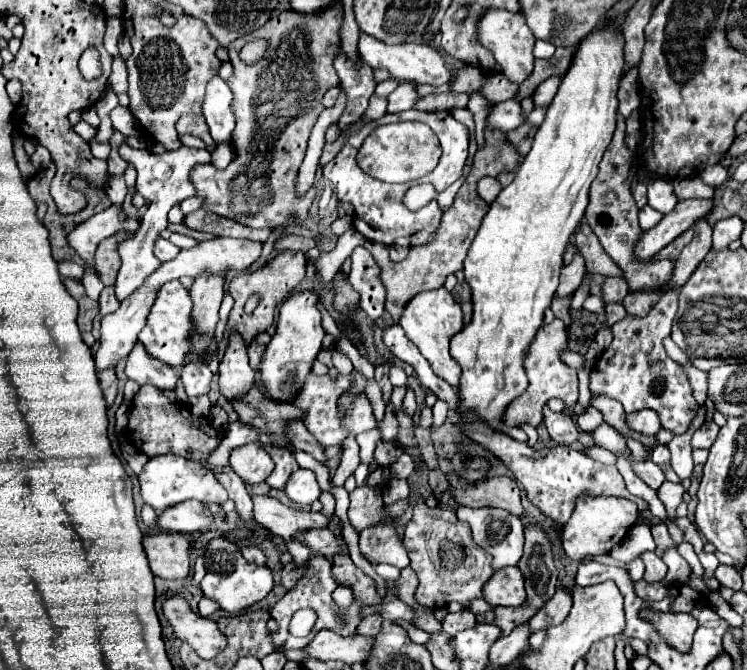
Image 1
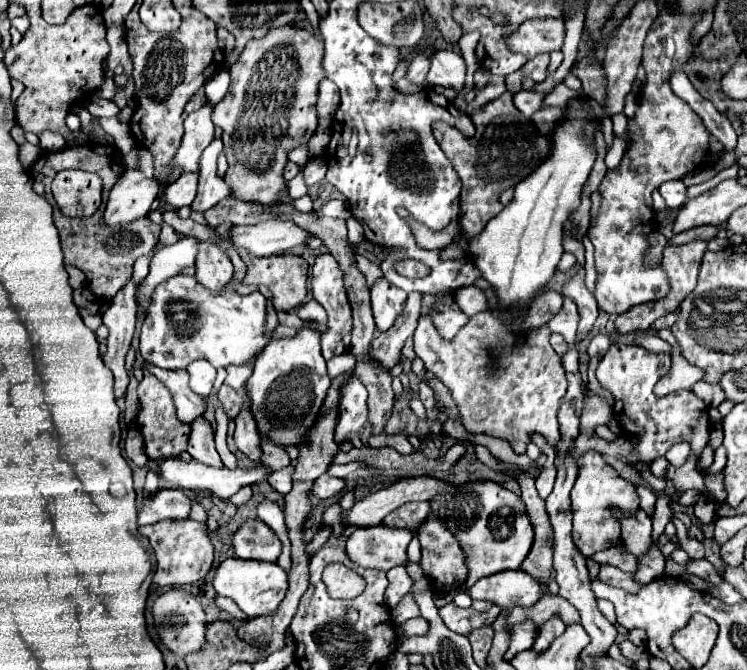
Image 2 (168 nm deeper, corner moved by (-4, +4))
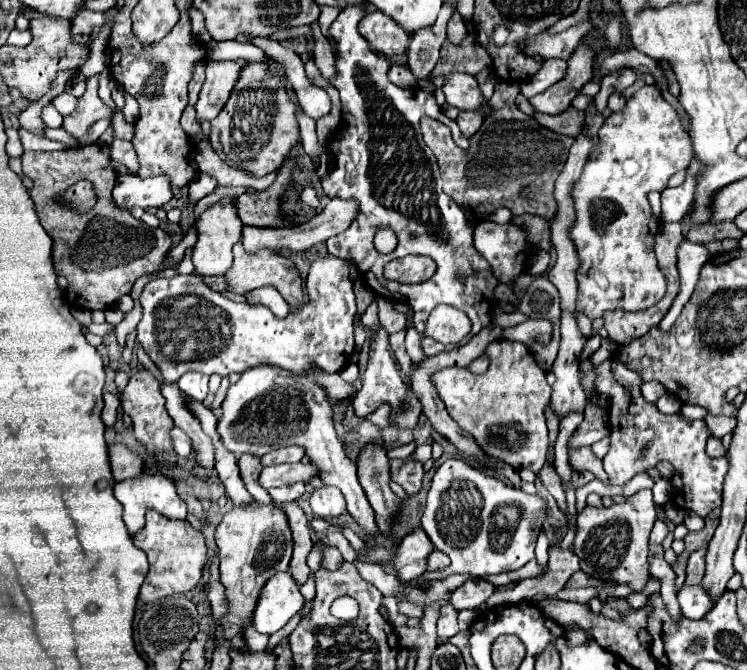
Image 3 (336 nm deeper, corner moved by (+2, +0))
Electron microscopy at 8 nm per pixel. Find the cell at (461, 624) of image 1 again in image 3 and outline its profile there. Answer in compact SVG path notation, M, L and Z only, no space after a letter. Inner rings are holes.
M444 604L440 608L440 618L438 618L438 642L440 644L446 644L452 636L458 634L456 616L458 616L458 612L450 604Z

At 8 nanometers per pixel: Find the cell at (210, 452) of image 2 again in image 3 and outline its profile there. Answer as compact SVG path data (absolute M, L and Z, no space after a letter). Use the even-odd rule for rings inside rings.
M172 428L172 448L178 456L186 458L192 454L192 444L190 438L180 430L180 428Z

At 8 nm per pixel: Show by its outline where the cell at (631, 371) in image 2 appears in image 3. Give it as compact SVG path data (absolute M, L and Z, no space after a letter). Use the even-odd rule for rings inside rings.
M606 360L596 366L596 388L608 392L612 402L610 412L610 452L604 456L604 470L612 486L622 486L632 480L640 470L654 468L666 460L674 466L672 476L672 504L682 510L692 510L700 518L706 518L714 508L720 508L724 476L728 472L728 458L710 458L706 454L706 440L710 438L704 420L686 422L678 414L662 414L654 404L646 402L640 394L642 378L628 370L624 362Z

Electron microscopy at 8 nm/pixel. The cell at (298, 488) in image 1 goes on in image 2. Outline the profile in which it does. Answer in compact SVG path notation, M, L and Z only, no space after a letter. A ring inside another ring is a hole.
M322 474L322 478L318 478L318 482L314 482L314 486L310 488L310 494L316 498L330 498L334 494L340 494L344 488L344 480L342 478L332 478L328 474Z

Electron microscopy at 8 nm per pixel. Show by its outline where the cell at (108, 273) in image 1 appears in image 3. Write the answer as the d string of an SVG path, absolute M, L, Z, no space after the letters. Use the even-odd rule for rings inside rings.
M76 146L64 152L24 152L20 156L22 170L26 176L34 180L34 188L30 190L30 196L34 200L36 214L44 226L44 230L52 238L52 264L58 276L64 276L68 280L66 288L66 300L74 308L88 308L88 310L106 310L114 306L120 296L130 294L134 282L144 276L152 274L164 268L164 260L168 258L168 252L172 248L172 238L162 228L150 228L142 220L136 220L130 216L128 210L118 210L118 206L112 202L112 188L116 184L118 174L110 166L110 148L108 146ZM80 180L90 180L96 190L96 204L86 212L80 214L74 208L66 206L64 202L58 202L60 196L74 186Z

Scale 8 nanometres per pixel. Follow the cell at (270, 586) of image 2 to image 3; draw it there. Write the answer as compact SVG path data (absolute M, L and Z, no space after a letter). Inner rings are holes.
M276 572L266 586L256 604L254 628L264 634L274 634L290 622L304 606L304 598L298 590L300 586L288 572Z

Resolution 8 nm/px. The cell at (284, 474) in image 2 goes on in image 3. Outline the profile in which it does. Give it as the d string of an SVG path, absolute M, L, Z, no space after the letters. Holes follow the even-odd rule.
M296 482L296 484L290 484L290 486L280 486L280 488L272 488L268 490L272 500L276 504L282 504L282 502L292 502L292 500L298 500L302 494L304 494L304 484L302 482Z

